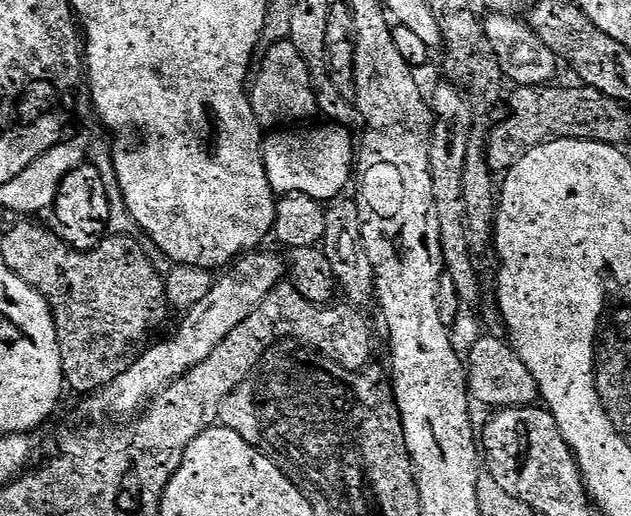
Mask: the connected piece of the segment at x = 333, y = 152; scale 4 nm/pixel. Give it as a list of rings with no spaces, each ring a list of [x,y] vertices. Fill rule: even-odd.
[[[323,124],[324,126],[320,126],[317,130],[308,130],[305,134],[280,134],[284,132],[272,132],[268,139],[266,137],[263,139],[263,157],[264,157],[264,166],[266,176],[269,178],[270,188],[276,196],[287,196],[290,194],[305,194],[306,196],[310,196],[315,200],[315,202],[321,204],[331,203],[333,200],[339,199],[341,197],[340,194],[344,189],[348,186],[348,181],[352,178],[352,162],[354,166],[354,134],[352,138],[352,130],[345,128],[343,126],[337,126],[335,124]]]

